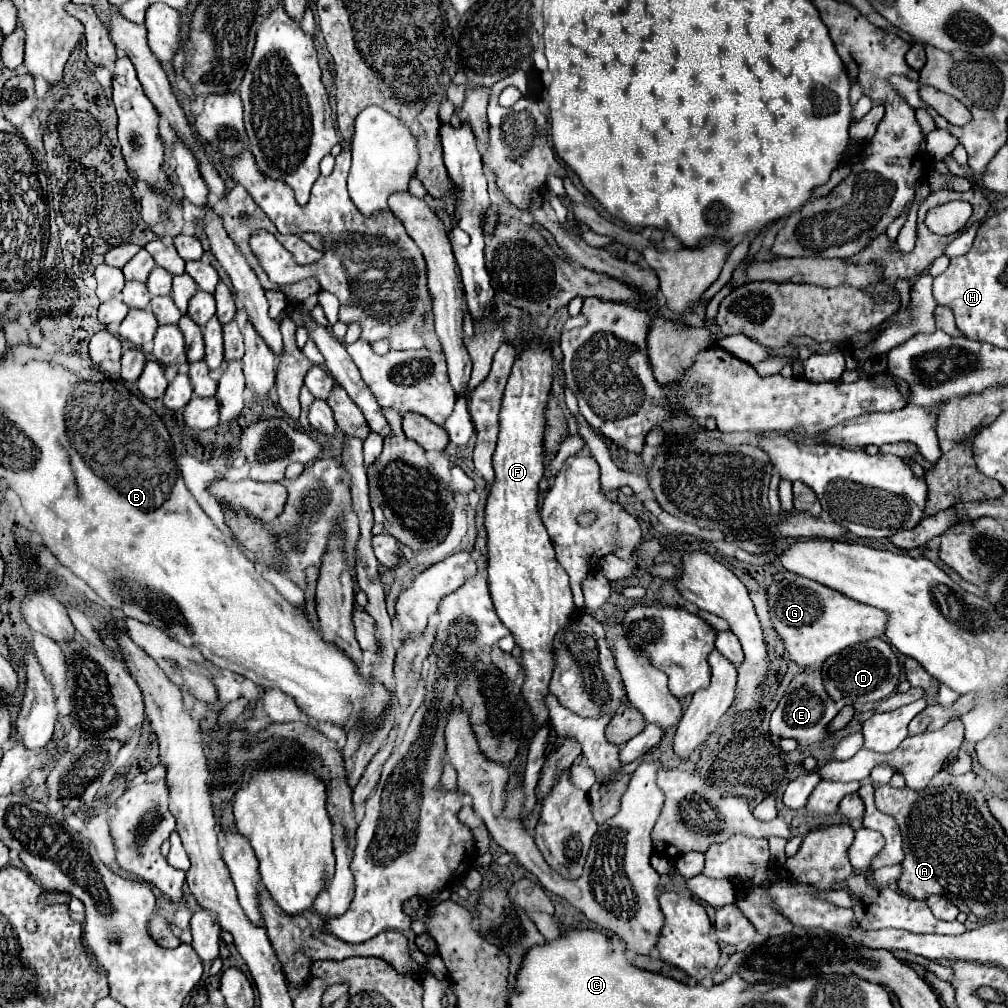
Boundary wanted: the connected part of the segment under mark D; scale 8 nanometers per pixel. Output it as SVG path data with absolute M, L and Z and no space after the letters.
M868 640L856 646L850 646L840 654L830 656L822 666L822 680L824 680L826 692L838 704L838 708L880 702L896 690L900 682L900 662L888 642Z

